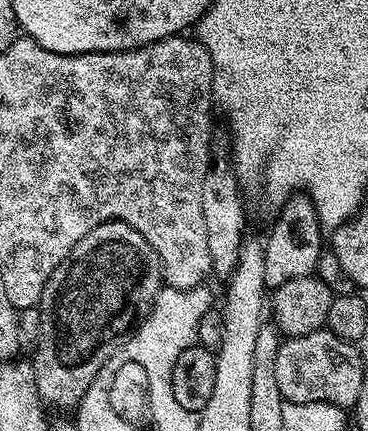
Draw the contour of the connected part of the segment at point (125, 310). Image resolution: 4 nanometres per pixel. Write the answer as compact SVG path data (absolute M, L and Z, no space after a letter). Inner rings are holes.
M119 221L90 229L90 233L70 249L62 265L50 273L50 281L46 281L46 289L42 289L38 304L40 340L36 343L36 352L30 356L40 400L49 408L79 407L102 365L124 346L125 339L150 313L163 283L164 271L160 268L158 253L154 253L150 241L146 241L142 233Z

